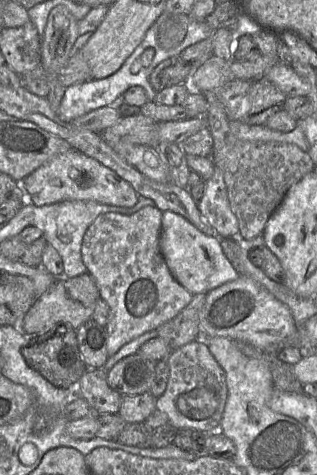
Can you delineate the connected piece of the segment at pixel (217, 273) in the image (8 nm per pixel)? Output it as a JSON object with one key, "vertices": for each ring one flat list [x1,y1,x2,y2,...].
{"vertices":[[162,212,159,248,173,277,192,295,208,293,240,276,224,254,219,238,205,235,174,212]]}

